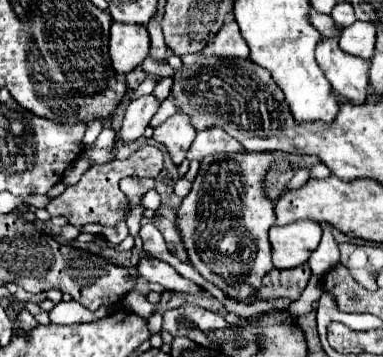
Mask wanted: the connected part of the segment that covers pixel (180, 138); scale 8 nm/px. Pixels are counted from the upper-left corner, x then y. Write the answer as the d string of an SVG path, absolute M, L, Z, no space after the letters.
M180 113L172 115L160 127L154 129L154 141L166 147L174 165L180 165L186 159L186 151L194 141L194 137L196 131L190 125L190 119L186 119L186 115Z

